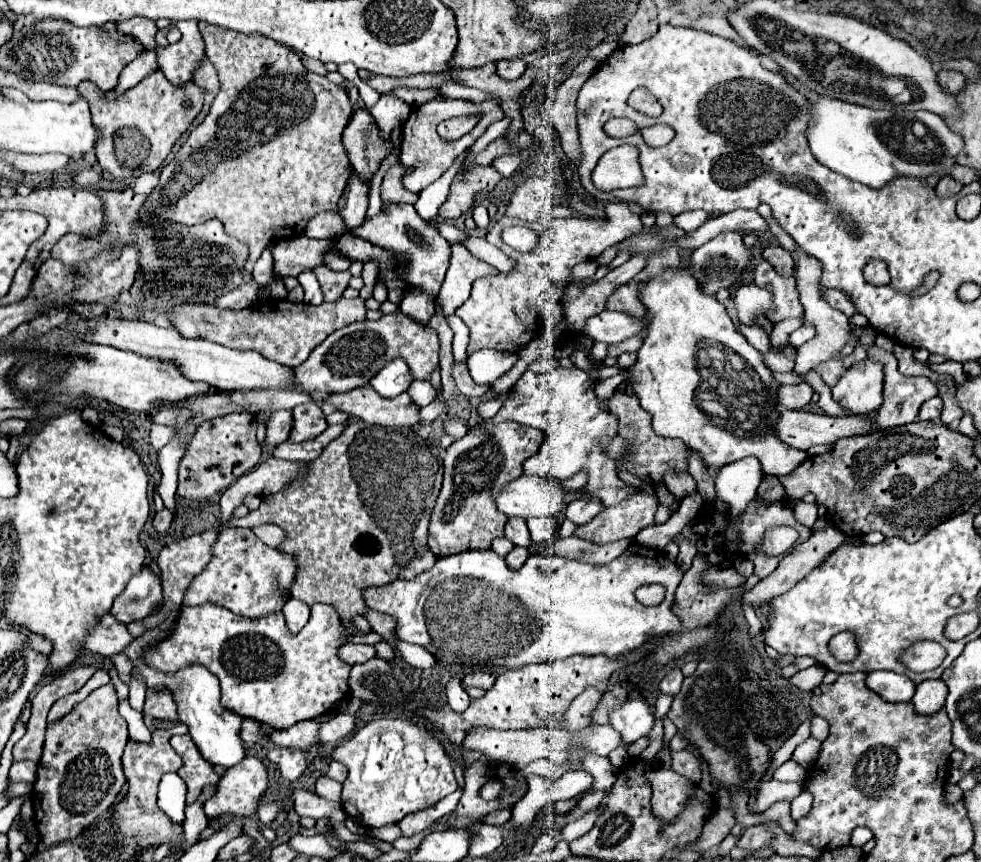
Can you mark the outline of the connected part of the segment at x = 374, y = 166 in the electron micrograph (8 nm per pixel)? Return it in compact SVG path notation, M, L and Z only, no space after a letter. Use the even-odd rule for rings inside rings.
M356 110L344 130L344 146L358 178L370 186L384 158L392 152L392 140L380 136L380 128L368 110Z

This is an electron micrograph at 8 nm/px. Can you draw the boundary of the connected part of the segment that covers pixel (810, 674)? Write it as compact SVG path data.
M814 664L812 668L806 668L806 670L796 672L788 682L790 682L792 686L800 688L800 690L810 692L812 688L816 688L816 686L820 686L820 684L822 684L824 674L826 674L826 668L824 668L824 666L820 666L820 664Z

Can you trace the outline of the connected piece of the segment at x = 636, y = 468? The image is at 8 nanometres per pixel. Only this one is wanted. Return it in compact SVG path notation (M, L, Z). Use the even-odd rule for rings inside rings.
M616 392L608 400L607 406L618 418L618 436L624 438L626 442L630 442L628 444L628 454L624 454L618 460L622 472L628 472L628 474L636 476L646 486L654 486L658 482L664 482L664 476L668 472L688 472L684 442L682 440L668 440L668 438L656 436L654 430L652 430L652 418L648 416L648 412L642 410L639 400L634 394L628 396L626 392ZM628 412L632 414L632 418L628 416ZM634 414L636 414L636 418L634 418Z

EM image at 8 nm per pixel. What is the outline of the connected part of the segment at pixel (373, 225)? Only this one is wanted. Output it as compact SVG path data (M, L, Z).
M388 204L386 210L382 210L378 216L364 222L354 236L366 238L372 244L378 244L380 248L392 252L396 256L396 272L398 276L412 288L422 288L430 292L432 296L438 296L440 286L444 282L446 270L450 266L450 242L440 236L440 232L426 220L422 220L414 206L408 204Z

